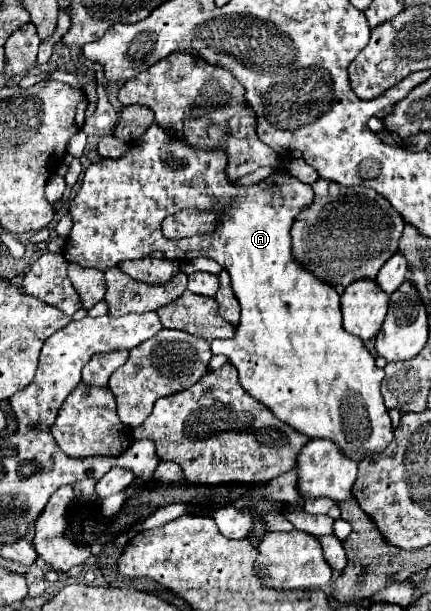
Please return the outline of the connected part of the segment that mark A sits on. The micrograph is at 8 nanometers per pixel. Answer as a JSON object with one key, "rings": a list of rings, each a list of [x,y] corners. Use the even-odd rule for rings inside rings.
{"rings":[[[153,123],[137,141],[135,145],[131,147],[129,143],[129,151],[119,157],[119,159],[109,159],[109,157],[103,157],[101,161],[95,161],[91,163],[85,173],[83,173],[83,183],[79,187],[79,193],[71,199],[71,205],[69,205],[69,217],[73,219],[73,229],[69,233],[69,239],[67,239],[67,245],[65,245],[65,259],[69,263],[77,263],[81,267],[93,267],[93,269],[99,269],[99,271],[105,271],[105,269],[113,269],[113,267],[119,267],[123,261],[135,261],[135,259],[143,259],[143,257],[149,257],[151,253],[155,251],[161,251],[165,259],[179,259],[179,261],[189,261],[189,259],[197,259],[197,257],[211,257],[215,259],[223,269],[229,271],[231,275],[231,283],[233,283],[233,291],[235,291],[235,297],[239,299],[239,305],[241,305],[241,321],[239,321],[239,327],[237,327],[237,335],[233,339],[214,339],[209,343],[211,345],[211,353],[213,355],[225,355],[239,371],[239,383],[241,387],[253,395],[259,403],[267,405],[277,419],[285,421],[287,425],[291,425],[293,429],[297,429],[299,433],[305,433],[307,437],[315,439],[315,437],[325,437],[325,439],[331,439],[339,445],[339,449],[355,459],[355,461],[361,461],[365,459],[367,455],[371,453],[379,453],[383,451],[391,439],[393,439],[393,427],[391,427],[391,419],[387,415],[387,409],[383,405],[383,397],[379,393],[381,389],[381,381],[383,381],[383,369],[377,369],[375,365],[375,357],[367,351],[365,343],[361,341],[361,337],[357,335],[351,335],[343,329],[343,319],[341,319],[341,309],[339,309],[339,293],[335,291],[335,287],[331,285],[325,285],[321,279],[313,277],[313,273],[309,273],[305,267],[297,265],[297,261],[293,261],[293,245],[291,245],[291,237],[289,237],[289,229],[293,227],[293,217],[297,217],[297,213],[301,213],[301,209],[305,209],[305,205],[311,205],[313,203],[313,189],[311,185],[307,183],[301,183],[299,179],[291,177],[291,175],[269,175],[267,179],[255,183],[255,185],[249,185],[249,187],[237,187],[233,179],[227,177],[225,173],[227,169],[227,155],[223,149],[211,149],[211,151],[205,151],[205,149],[193,149],[183,137],[181,133],[175,133],[173,129],[165,129],[163,125],[157,125]],[[181,209],[195,209],[195,211],[209,211],[209,213],[217,213],[221,219],[217,223],[217,229],[207,233],[207,235],[195,235],[193,239],[167,239],[163,237],[161,233],[161,223],[167,215],[173,215]]]}

